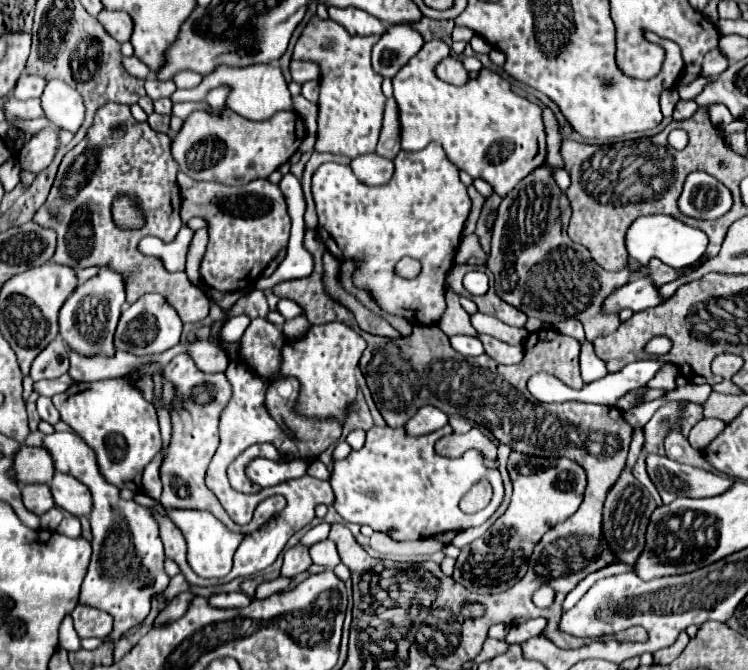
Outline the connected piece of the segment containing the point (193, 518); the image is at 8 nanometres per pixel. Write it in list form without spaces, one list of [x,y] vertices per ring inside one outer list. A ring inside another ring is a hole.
[[[166,509],[168,519],[180,527],[186,545],[188,545],[188,565],[192,567],[192,571],[200,577],[226,577],[232,569],[232,555],[236,551],[236,547],[240,545],[240,541],[244,539],[238,533],[228,531],[212,513],[204,513],[204,511],[172,511]]]

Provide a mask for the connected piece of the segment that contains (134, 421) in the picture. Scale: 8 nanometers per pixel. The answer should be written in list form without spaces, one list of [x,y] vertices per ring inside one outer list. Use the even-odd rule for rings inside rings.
[[[116,377],[84,385],[80,387],[80,391],[70,393],[64,401],[60,401],[60,405],[58,401],[60,399],[56,397],[56,409],[60,413],[60,419],[94,449],[104,479],[120,489],[140,489],[144,467],[162,449],[156,409],[144,399],[142,391],[134,387],[132,381]]]

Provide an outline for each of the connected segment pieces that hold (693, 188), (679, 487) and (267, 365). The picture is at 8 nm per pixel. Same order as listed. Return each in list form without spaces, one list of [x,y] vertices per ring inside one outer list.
[[[694,171],[686,177],[678,207],[694,219],[718,219],[732,207],[730,191],[704,171]]]
[[[646,455],[646,471],[664,503],[676,497],[714,497],[724,493],[732,479],[670,461],[660,455]]]
[[[256,317],[240,339],[240,361],[244,361],[258,375],[272,375],[280,367],[280,349],[284,333],[268,319]]]

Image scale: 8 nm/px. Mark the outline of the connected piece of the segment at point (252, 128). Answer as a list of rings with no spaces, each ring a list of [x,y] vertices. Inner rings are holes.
[[[222,107],[220,111],[194,111],[184,121],[180,133],[172,139],[172,155],[184,171],[194,181],[218,181],[224,185],[244,185],[252,179],[266,179],[272,171],[276,171],[282,163],[290,161],[290,157],[298,151],[306,135],[306,127],[302,117],[296,111],[280,111],[266,121],[250,121],[242,115],[236,115],[230,107]]]

